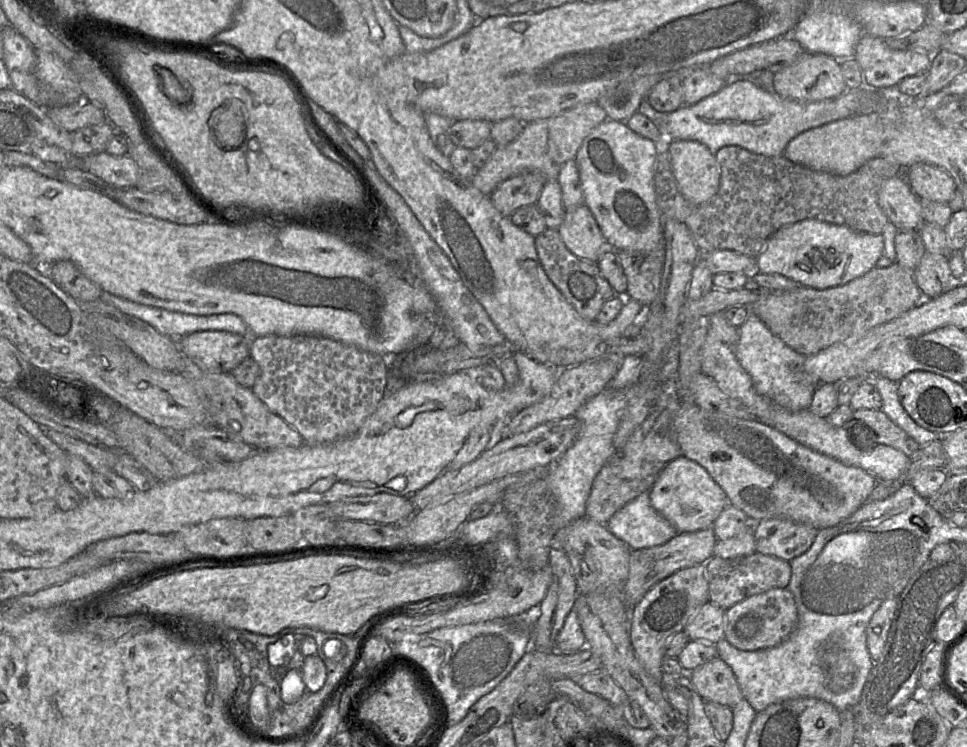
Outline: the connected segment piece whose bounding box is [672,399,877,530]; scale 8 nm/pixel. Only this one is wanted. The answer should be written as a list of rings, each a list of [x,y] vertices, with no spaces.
[[[691,399],[681,402],[672,422],[672,432],[681,455],[702,466],[725,492],[729,504],[740,509],[753,523],[764,519],[787,519],[817,530],[832,527],[859,509],[877,483],[867,471],[801,445],[758,420],[709,413]]]

